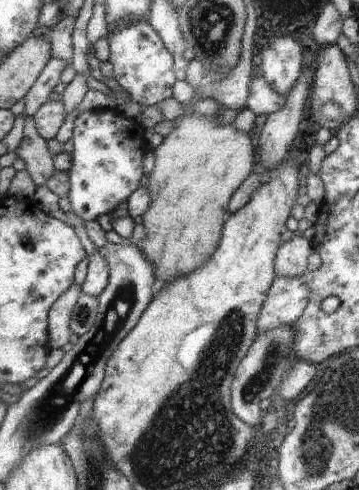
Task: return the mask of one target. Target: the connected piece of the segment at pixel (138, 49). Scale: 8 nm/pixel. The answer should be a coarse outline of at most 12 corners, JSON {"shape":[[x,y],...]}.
{"shape":[[148,21],[107,38],[115,79],[146,106],[173,96],[173,58]]}

